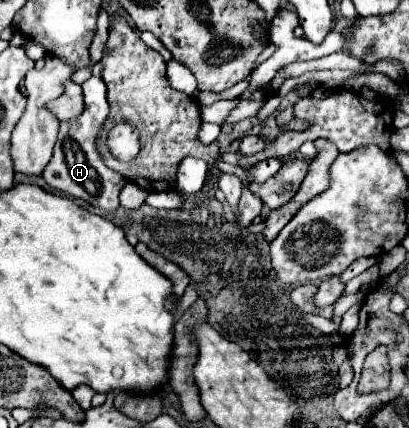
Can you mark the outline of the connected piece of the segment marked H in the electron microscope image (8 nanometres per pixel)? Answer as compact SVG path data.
M90 77L88 81L82 83L84 89L84 99L86 99L86 109L80 117L64 121L60 125L58 141L54 145L54 155L50 163L46 165L46 171L42 173L44 181L66 195L80 197L88 201L94 207L100 207L104 211L116 211L118 209L118 193L126 179L118 175L116 171L108 169L102 161L102 155L96 149L96 137L102 131L106 117L108 117L108 101L106 101L106 83L101 77Z

